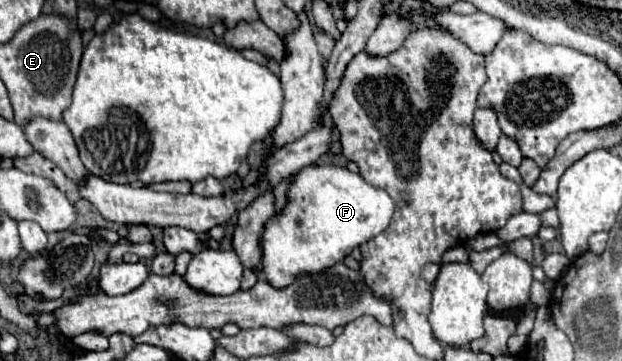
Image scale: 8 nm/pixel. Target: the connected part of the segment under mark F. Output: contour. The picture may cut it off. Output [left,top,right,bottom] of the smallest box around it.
[263,166,395,288]

